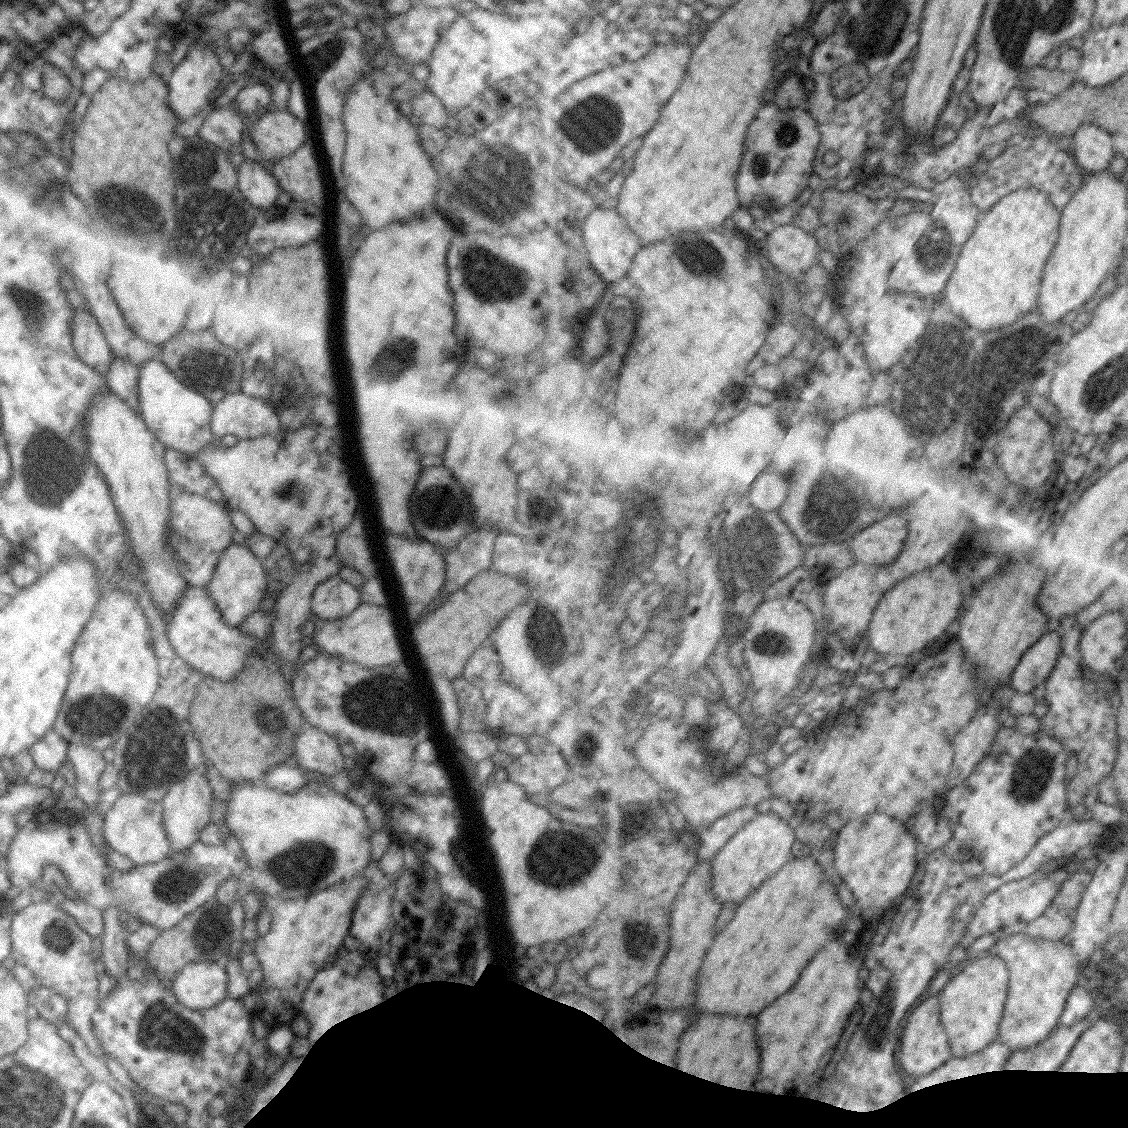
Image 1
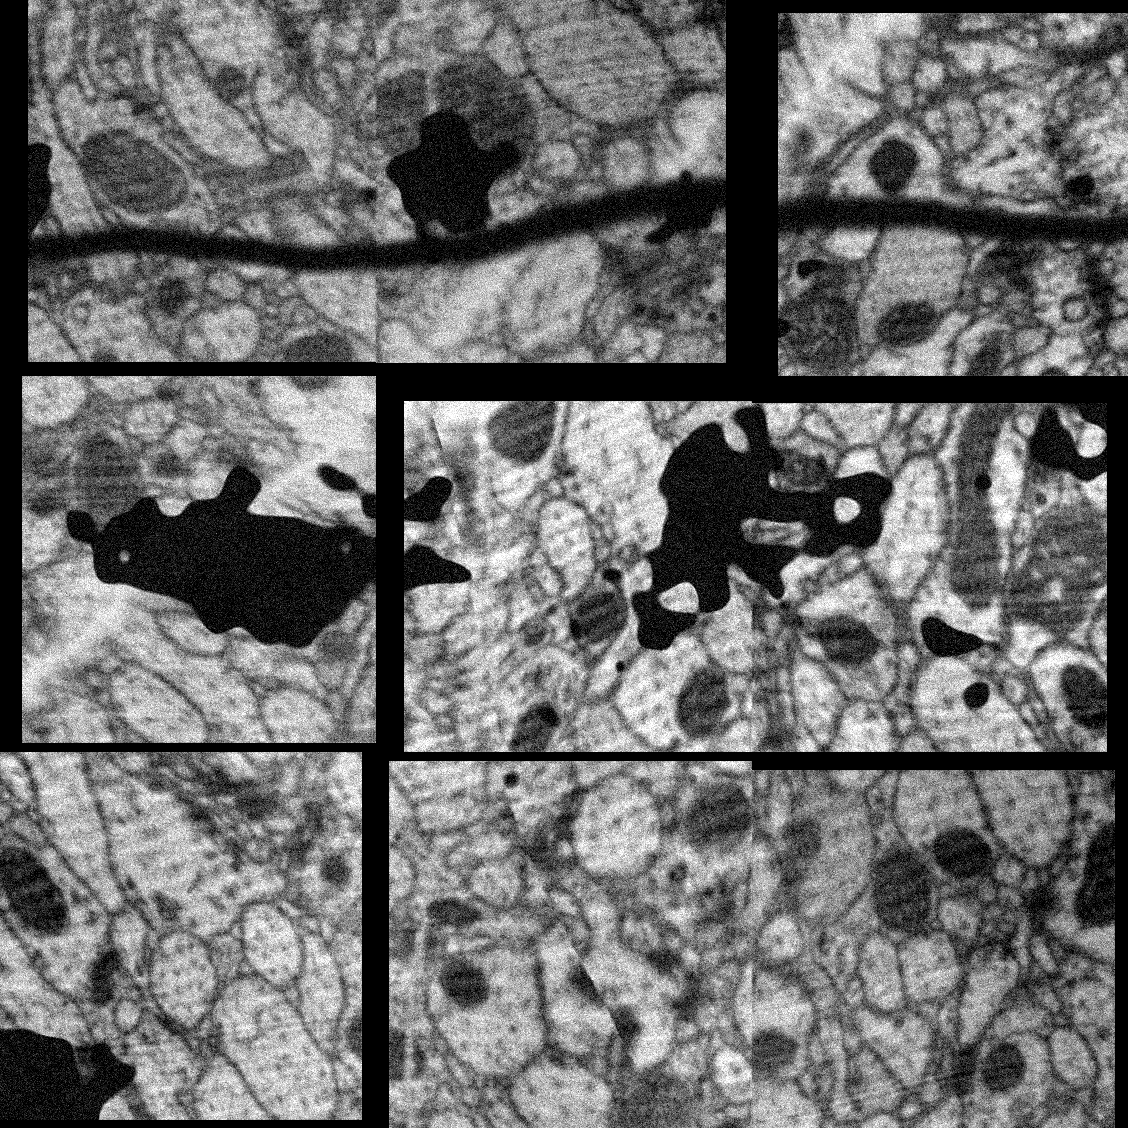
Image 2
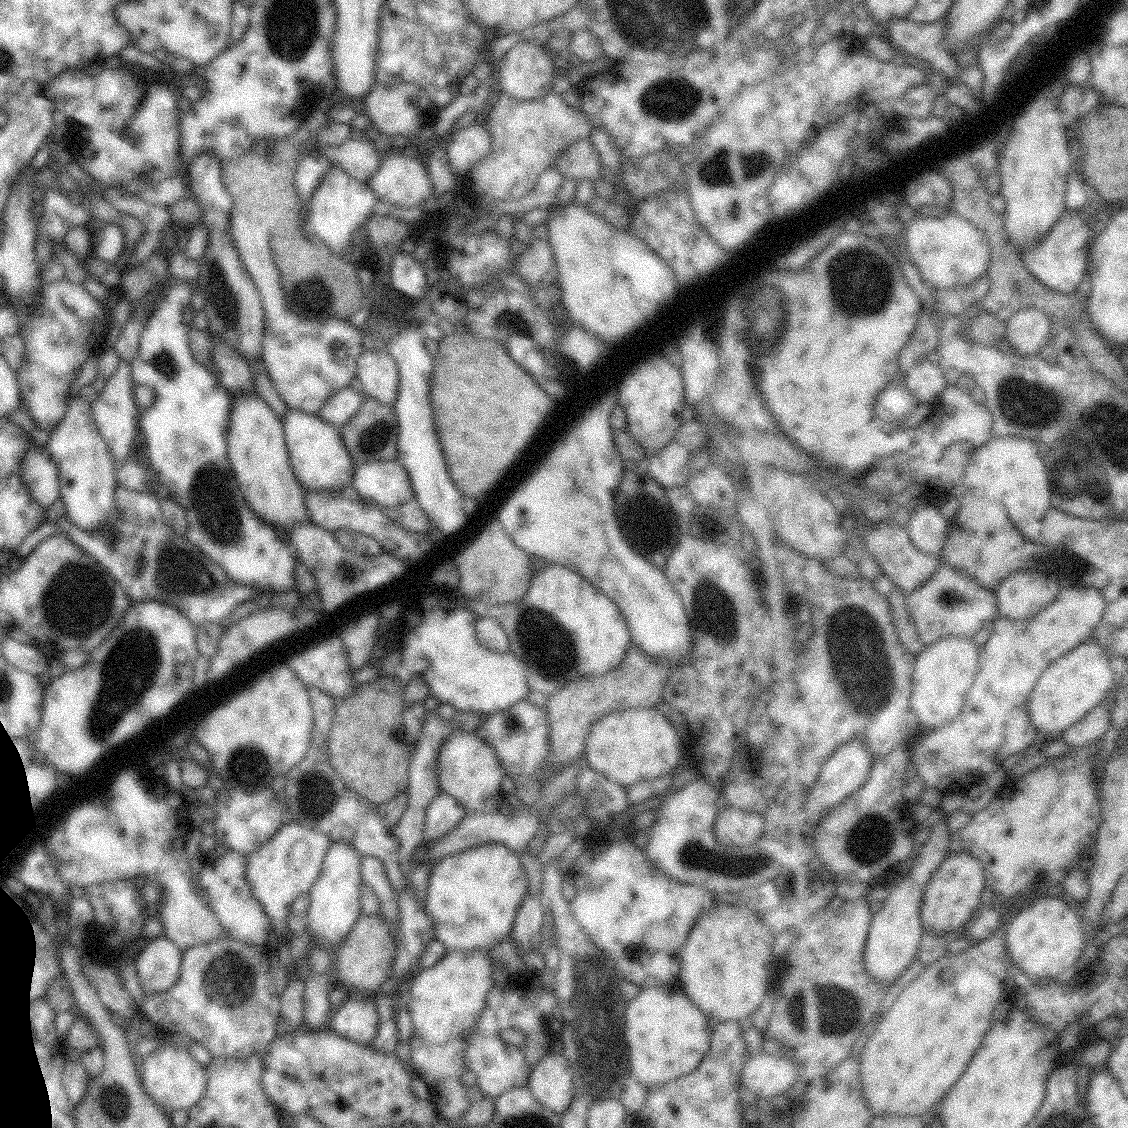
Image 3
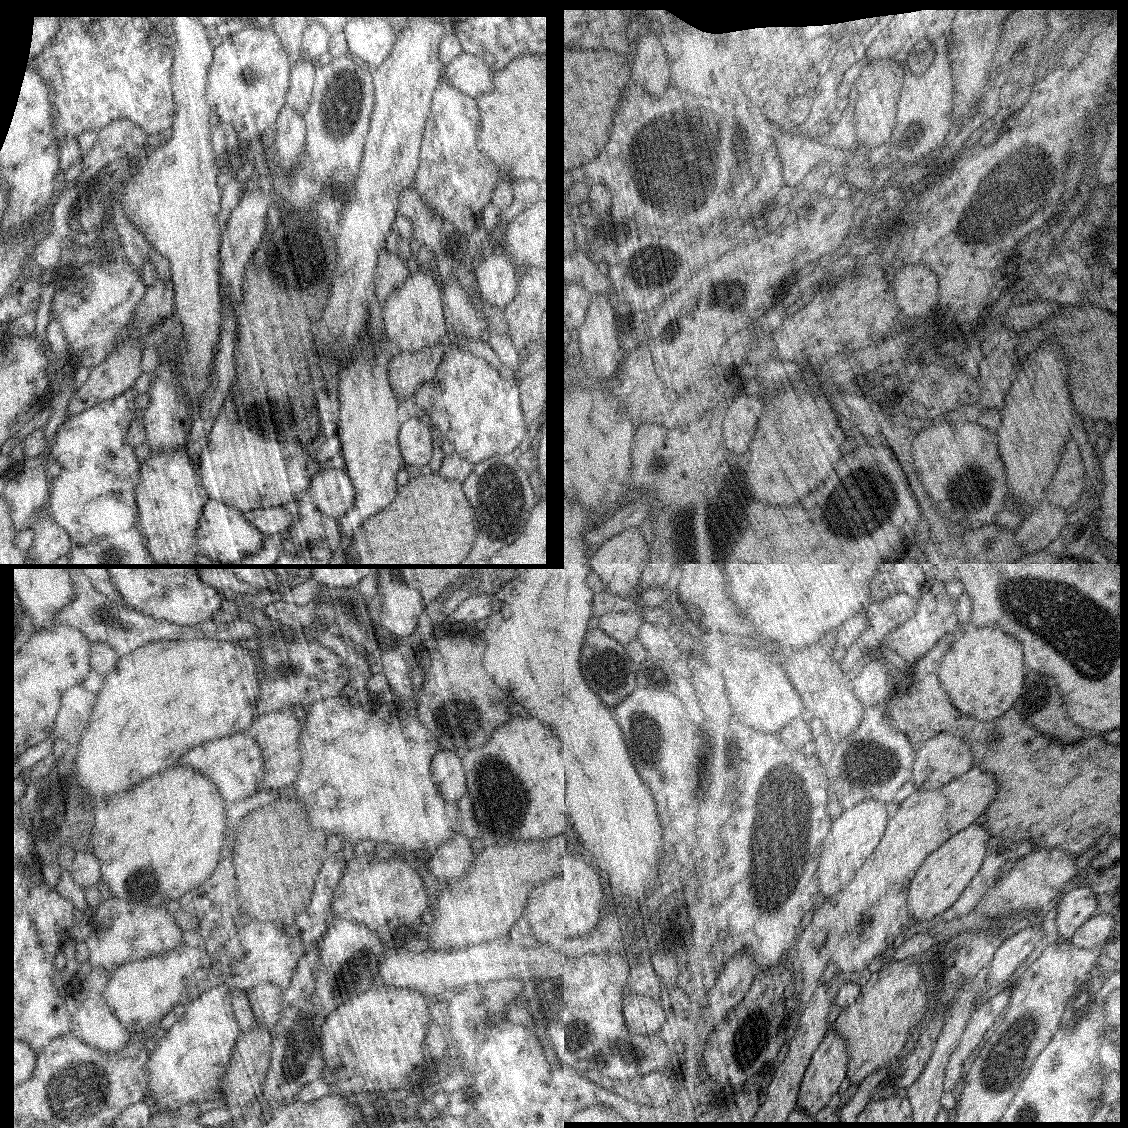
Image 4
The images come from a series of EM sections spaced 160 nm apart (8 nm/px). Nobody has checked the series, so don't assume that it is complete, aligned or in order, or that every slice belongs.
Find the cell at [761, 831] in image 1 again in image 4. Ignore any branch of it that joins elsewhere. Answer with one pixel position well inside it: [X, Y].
[828, 1068]

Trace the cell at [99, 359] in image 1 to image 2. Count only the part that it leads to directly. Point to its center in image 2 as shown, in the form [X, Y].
[930, 425]

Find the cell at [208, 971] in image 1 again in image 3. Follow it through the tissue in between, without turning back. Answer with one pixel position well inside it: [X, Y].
[356, 1021]

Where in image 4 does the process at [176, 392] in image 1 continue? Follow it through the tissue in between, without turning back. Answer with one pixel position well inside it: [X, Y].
[225, 539]

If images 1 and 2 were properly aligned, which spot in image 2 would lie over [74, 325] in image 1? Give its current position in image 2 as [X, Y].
[935, 429]

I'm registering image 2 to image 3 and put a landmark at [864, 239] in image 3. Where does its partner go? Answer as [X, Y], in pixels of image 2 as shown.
[307, 332]

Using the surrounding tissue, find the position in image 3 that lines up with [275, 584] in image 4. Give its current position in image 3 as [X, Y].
[327, 506]

